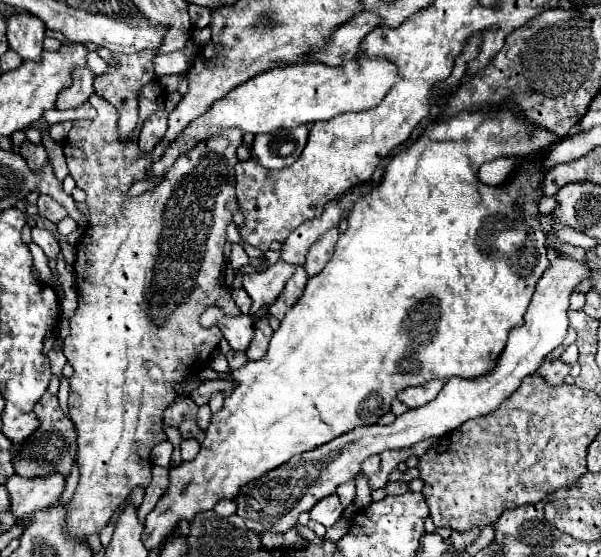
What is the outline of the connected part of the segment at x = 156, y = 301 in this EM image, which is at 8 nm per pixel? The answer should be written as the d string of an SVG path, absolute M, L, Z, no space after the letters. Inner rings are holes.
M152 80L146 86L142 86L142 90L138 94L138 124L136 124L130 140L120 140L120 134L118 134L118 112L116 112L116 108L110 102L106 102L98 94L92 94L88 102L98 110L98 116L94 120L76 120L74 126L72 126L72 130L66 136L66 142L64 142L64 156L66 156L66 164L68 164L68 170L70 170L70 176L76 180L76 186L82 188L88 194L86 206L88 206L88 214L90 214L90 224L88 224L88 228L84 230L82 238L76 244L74 274L76 274L78 308L76 308L74 316L70 318L70 334L64 340L64 356L68 358L68 362L74 368L74 376L70 378L68 408L70 408L70 416L72 416L72 422L76 426L76 432L78 432L78 466L80 466L80 482L78 482L78 488L76 488L70 504L68 504L68 526L66 526L66 530L68 530L68 534L80 536L80 538L90 536L92 532L100 532L108 524L108 520L114 514L114 510L128 498L128 494L132 492L132 488L136 488L138 484L142 484L142 486L150 484L150 478L152 478L152 472L150 472L152 470L150 452L152 452L152 448L156 444L160 444L162 440L166 440L164 426L162 426L162 412L176 398L172 382L182 382L184 376L190 374L192 368L198 368L198 358L202 358L202 360L212 358L212 354L216 352L218 342L222 340L220 330L216 330L216 328L206 330L206 328L200 326L200 322L198 322L200 314L208 306L220 306L226 314L240 314L240 310L234 306L234 300L232 300L228 288L224 288L220 284L220 274L222 274L222 268L226 264L226 256L224 256L226 228L232 222L232 214L238 210L238 200L236 200L236 192L234 192L234 166L238 164L236 148L242 144L242 136L244 136L242 130L232 128L232 130L224 130L222 134L214 134L212 138L208 138L204 142L198 142L198 146L194 146L192 150L188 150L188 154L180 154L180 158L176 158L176 162L170 166L170 170L164 174L164 178L158 182L156 188L152 188L152 190L148 190L148 192L144 192L140 196L128 198L126 192L130 190L130 186L134 182L138 182L138 180L148 180L150 178L148 172L150 172L152 162L158 160L158 152L164 152L164 148L160 146L160 142L154 146L152 152L142 152L138 148L138 134L140 134L140 128L142 128L144 120L150 114L154 114L156 110L164 108L164 96L160 92L160 84L158 84L158 80Z

